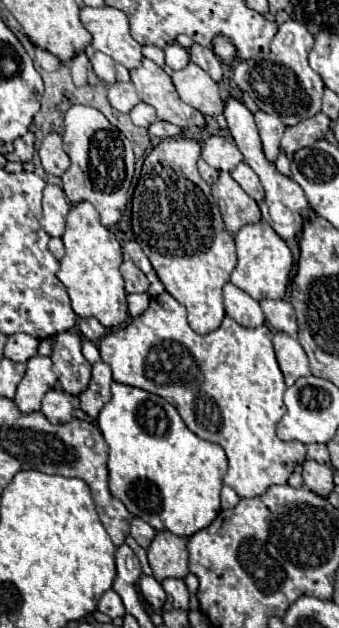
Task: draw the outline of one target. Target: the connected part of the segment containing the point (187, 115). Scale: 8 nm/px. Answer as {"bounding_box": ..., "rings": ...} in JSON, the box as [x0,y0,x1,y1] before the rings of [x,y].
{"bounding_box":[130,58,204,128],"rings":[[[144,58],[138,68],[130,70],[130,76],[142,102],[154,106],[160,120],[172,122],[180,128],[204,126],[202,114],[178,98],[170,76],[152,60]]]}

